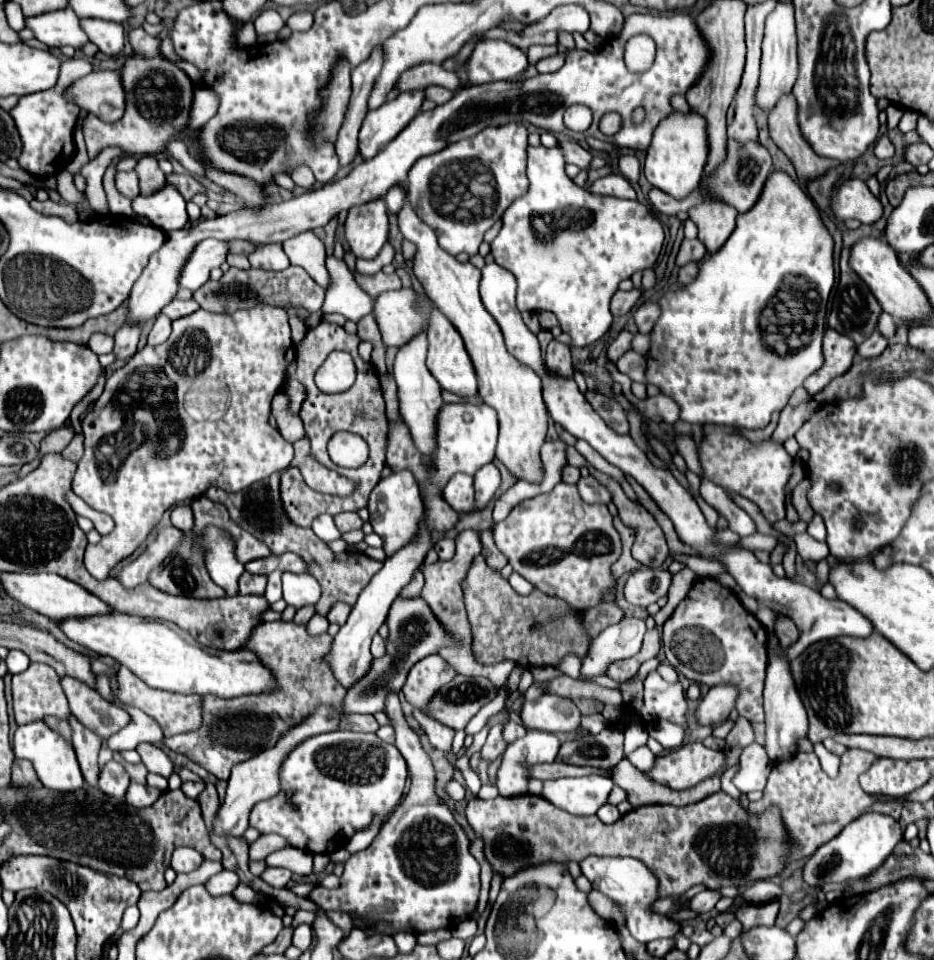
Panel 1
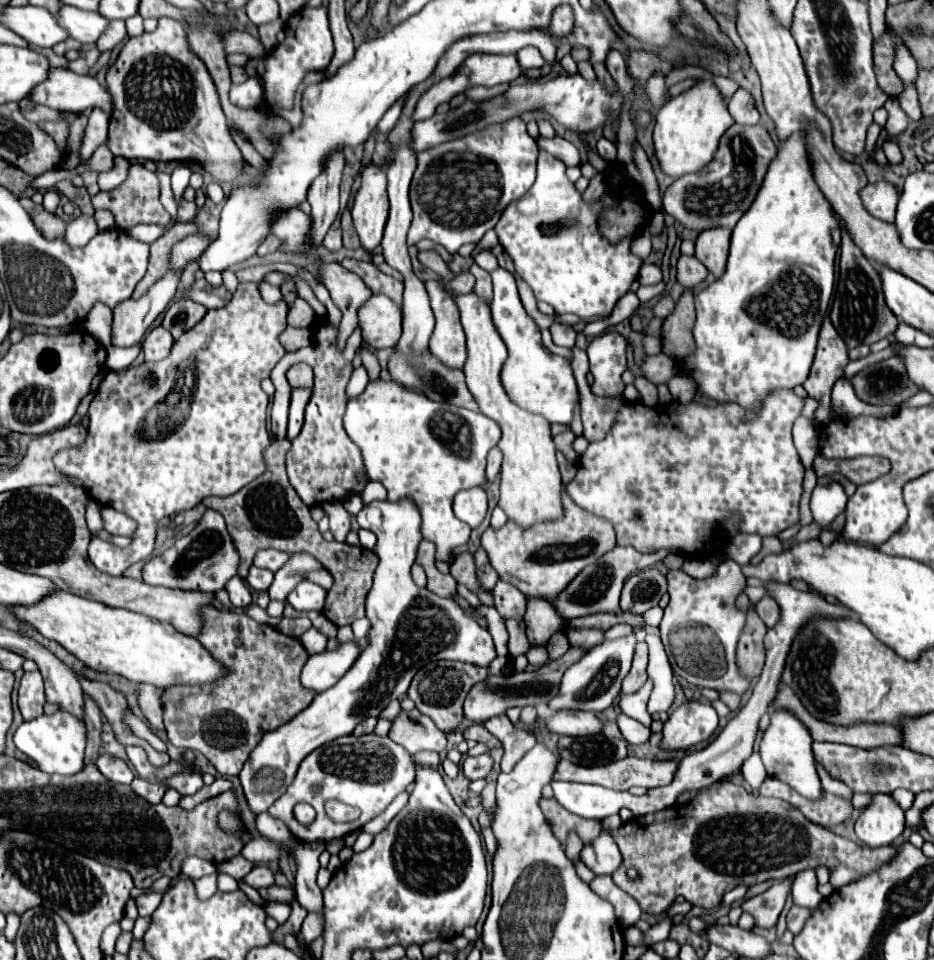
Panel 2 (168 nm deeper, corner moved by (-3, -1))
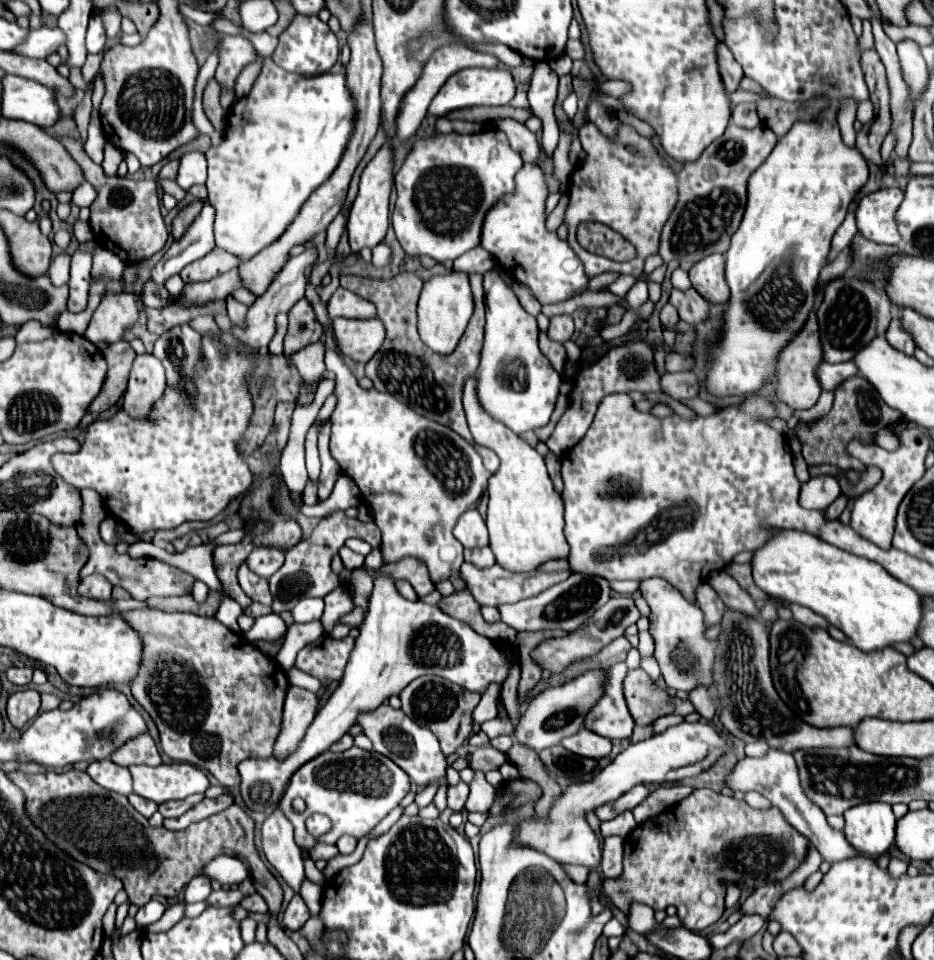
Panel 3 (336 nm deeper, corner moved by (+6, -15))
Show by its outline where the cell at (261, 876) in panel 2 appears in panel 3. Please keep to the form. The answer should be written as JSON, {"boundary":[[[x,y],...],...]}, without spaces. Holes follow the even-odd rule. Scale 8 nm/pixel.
{"boundary":[[[221,888],[217,892],[211,892],[207,898],[207,906],[219,906],[219,908],[231,908],[237,906],[241,902],[243,894],[239,890],[231,890],[231,888]]]}

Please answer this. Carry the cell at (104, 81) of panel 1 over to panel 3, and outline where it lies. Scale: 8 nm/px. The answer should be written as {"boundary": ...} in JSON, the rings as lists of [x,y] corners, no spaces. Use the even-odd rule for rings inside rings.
{"boundary":[[[5,74],[1,116],[13,120],[25,120],[39,128],[45,128],[57,122],[59,108],[55,104],[55,94],[47,90],[47,86],[35,80]]]}

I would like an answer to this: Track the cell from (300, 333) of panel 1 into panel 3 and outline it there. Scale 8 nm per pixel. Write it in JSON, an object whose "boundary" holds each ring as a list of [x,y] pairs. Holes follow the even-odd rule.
{"boundary":[[[301,298],[289,310],[289,330],[285,336],[285,356],[291,356],[291,350],[299,350],[311,342],[317,342],[323,334],[323,326],[315,318],[315,310],[307,298]]]}

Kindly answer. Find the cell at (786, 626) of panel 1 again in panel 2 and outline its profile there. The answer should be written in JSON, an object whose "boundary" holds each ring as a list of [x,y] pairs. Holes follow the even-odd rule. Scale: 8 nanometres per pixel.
{"boundary":[[[764,596],[760,602],[756,602],[756,612],[768,628],[774,628],[776,622],[780,620],[780,606],[772,598]]]}

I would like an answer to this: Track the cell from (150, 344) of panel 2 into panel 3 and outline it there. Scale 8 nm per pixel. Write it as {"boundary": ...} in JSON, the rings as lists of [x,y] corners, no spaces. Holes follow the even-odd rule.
{"boundary":[[[153,354],[147,356],[137,356],[131,378],[129,378],[129,388],[123,398],[123,408],[133,420],[145,420],[155,402],[161,400],[165,392],[165,372],[159,360],[155,360]]]}

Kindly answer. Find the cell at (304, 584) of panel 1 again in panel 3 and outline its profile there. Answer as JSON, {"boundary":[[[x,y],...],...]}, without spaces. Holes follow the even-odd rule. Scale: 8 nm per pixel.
{"boundary":[[[303,598],[293,608],[295,622],[311,622],[319,620],[323,614],[323,598]]]}

